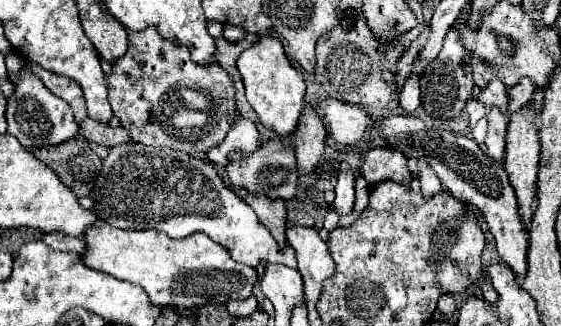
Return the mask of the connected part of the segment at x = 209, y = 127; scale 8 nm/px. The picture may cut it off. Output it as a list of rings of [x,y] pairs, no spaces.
[[[154,27],[140,33],[128,33],[128,51],[112,65],[108,79],[108,101],[120,125],[132,135],[132,141],[168,147],[192,157],[204,155],[220,143],[234,123],[236,103],[230,75],[218,65],[202,67],[190,59],[190,51],[162,39]]]

